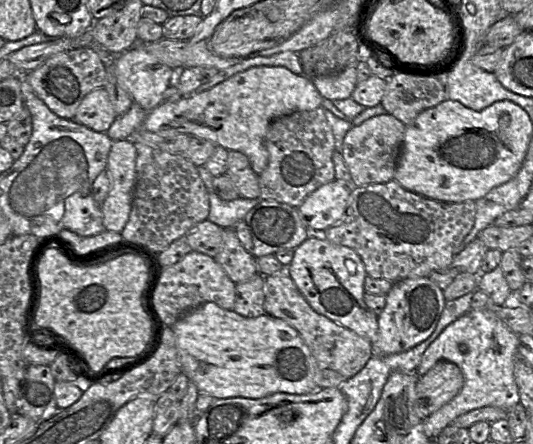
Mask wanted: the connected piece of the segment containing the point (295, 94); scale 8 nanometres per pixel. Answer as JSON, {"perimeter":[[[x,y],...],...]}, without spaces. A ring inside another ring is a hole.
{"perimeter":[[[356,65],[337,74],[316,77],[296,75],[282,66],[253,67],[207,91],[183,96],[177,102],[163,101],[146,113],[142,128],[162,136],[184,133],[209,140],[228,151],[239,151],[248,157],[251,167],[260,175],[269,160],[265,136],[273,120],[294,112],[320,108],[323,98],[350,98],[357,84]]]}

